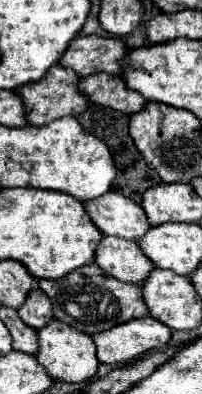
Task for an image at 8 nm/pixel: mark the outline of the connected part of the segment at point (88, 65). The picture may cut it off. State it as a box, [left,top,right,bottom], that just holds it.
[59,35,127,77]

